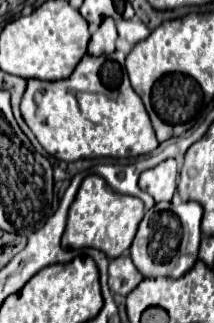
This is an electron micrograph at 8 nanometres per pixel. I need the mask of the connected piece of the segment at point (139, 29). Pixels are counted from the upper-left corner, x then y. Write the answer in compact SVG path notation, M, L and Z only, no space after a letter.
M120 19L116 27L118 27L118 37L128 41L130 45L136 45L150 35L148 27L140 19Z

